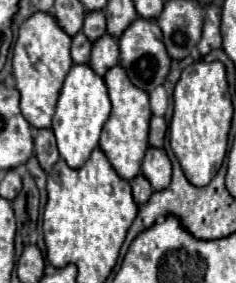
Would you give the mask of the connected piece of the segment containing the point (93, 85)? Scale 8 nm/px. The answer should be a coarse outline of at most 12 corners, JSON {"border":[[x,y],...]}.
{"border":[[87,64],[65,78],[53,132],[79,170],[99,146],[111,102]]}

